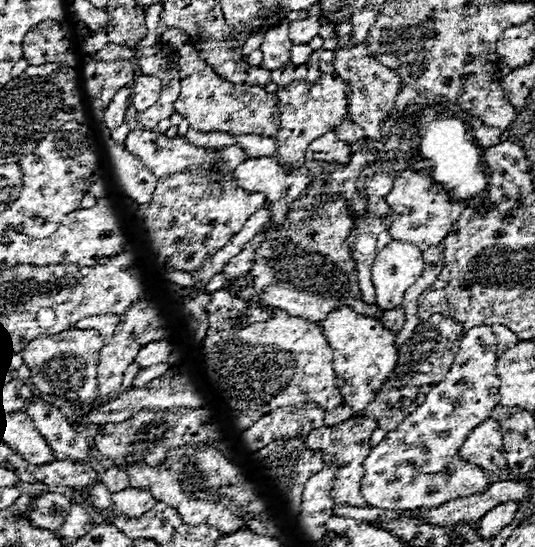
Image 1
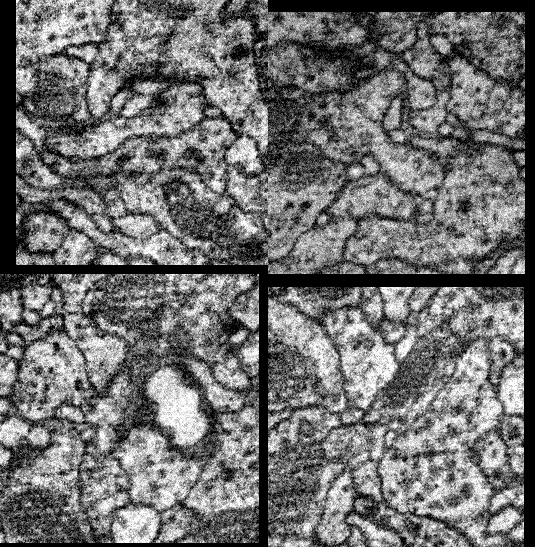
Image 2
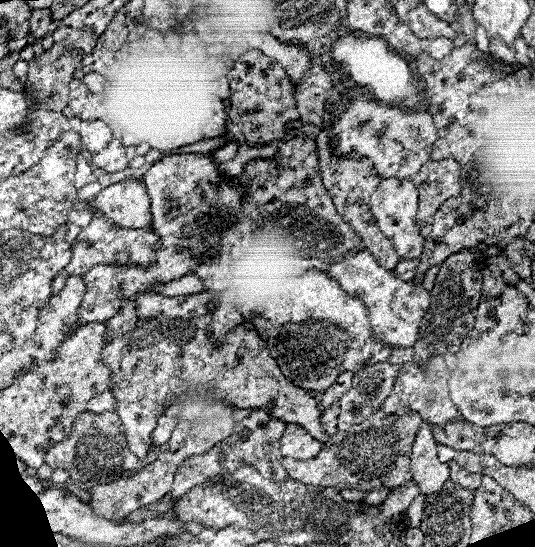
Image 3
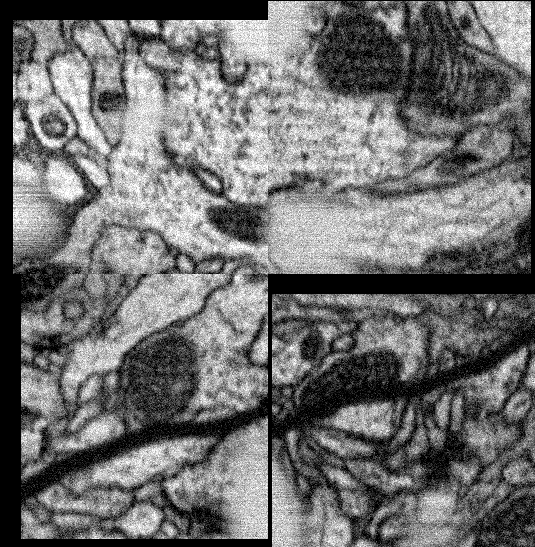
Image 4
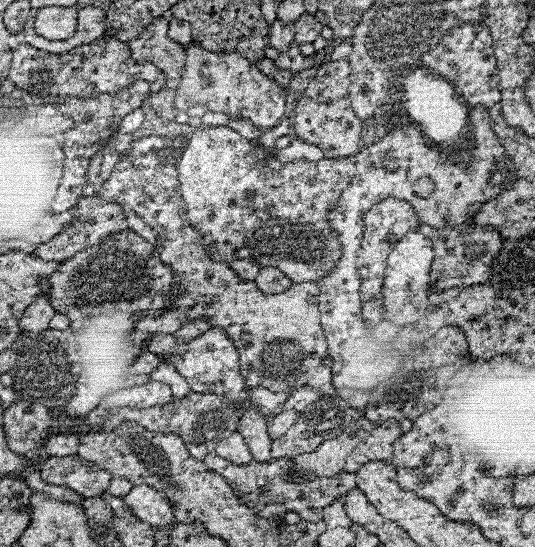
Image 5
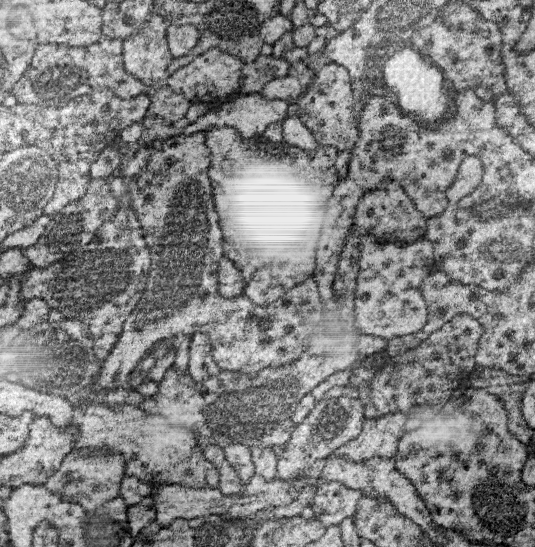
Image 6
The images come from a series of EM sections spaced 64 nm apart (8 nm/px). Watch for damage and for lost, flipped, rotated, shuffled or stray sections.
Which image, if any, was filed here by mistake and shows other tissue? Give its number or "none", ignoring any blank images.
4

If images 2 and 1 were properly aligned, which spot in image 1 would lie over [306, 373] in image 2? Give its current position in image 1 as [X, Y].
[291, 371]

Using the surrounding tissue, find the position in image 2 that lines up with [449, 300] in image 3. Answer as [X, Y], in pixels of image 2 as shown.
[413, 381]

